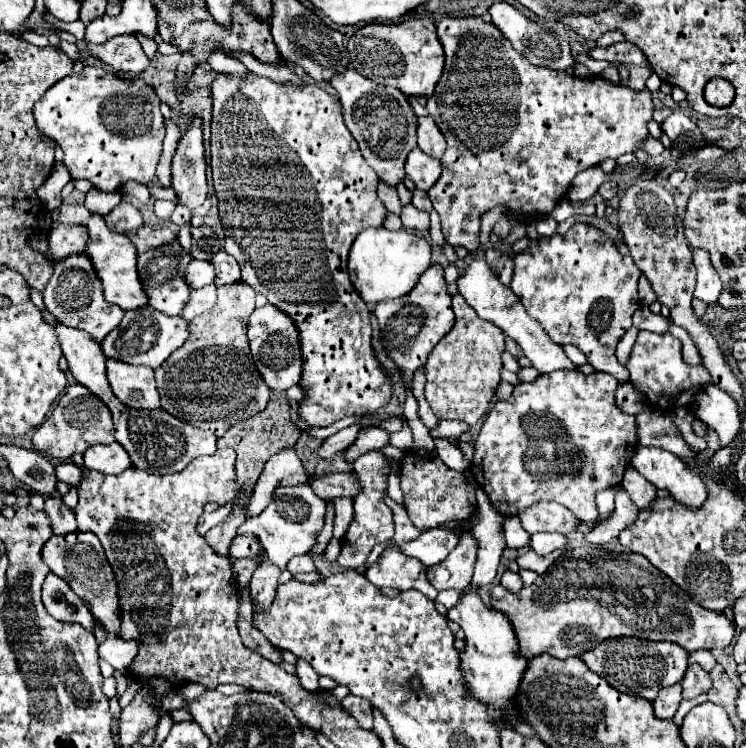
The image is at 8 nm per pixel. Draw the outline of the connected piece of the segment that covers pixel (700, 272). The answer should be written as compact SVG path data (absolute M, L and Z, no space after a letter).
M695 250L693 262L695 262L695 268L697 268L697 286L695 286L695 292L693 292L695 298L699 298L707 304L717 304L719 294L721 294L721 280L711 266L709 254L705 250Z

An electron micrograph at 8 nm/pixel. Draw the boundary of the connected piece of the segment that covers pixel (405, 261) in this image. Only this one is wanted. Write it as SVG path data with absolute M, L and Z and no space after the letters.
M367 228L355 238L351 246L349 276L363 302L371 308L379 300L399 298L403 294L409 294L417 284L419 276L431 266L431 252L433 252L431 242L413 232Z

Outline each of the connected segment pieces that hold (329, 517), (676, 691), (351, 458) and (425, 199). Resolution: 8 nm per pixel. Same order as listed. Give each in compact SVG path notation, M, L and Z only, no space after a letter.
M329 500L327 502L327 514L325 517L325 526L321 531L321 534L317 537L317 542L311 550L311 555L319 555L322 554L325 550L328 542L333 537L333 520L334 520L334 508L333 508L333 500Z
M681 684L675 686L667 686L659 692L659 696L655 698L653 706L655 706L655 716L665 720L665 718L673 718L677 708L681 702Z
M363 428L357 436L357 440L347 448L345 456L347 456L347 462L355 462L357 456L369 452L369 450L375 450L375 448L381 448L381 446L387 446L389 444L389 434L379 430L379 428Z
M415 188L413 190L413 202L411 202L415 208L419 208L419 210L425 210L425 212L431 212L431 200L429 200L429 196L427 196L427 192L423 192L423 190L419 190L419 188Z

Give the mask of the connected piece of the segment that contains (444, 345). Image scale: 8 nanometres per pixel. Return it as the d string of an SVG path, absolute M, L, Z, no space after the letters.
M453 296L455 326L435 346L425 366L425 398L437 418L463 420L475 424L489 408L499 384L501 352L505 350L505 334L493 322L479 318L463 296Z

